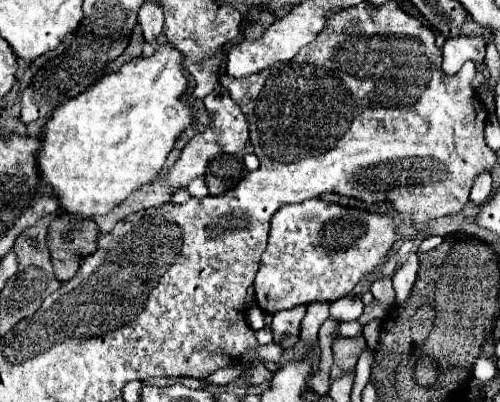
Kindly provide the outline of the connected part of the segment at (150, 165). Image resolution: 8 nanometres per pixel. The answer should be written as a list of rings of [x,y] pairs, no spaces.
[[[159,43],[151,57],[139,55],[137,59],[127,61],[119,71],[103,75],[87,91],[71,97],[53,111],[45,125],[43,149],[37,153],[37,165],[41,179],[57,191],[61,209],[79,219],[107,215],[133,191],[159,175],[175,141],[195,121],[191,105],[183,101],[187,89],[183,61],[185,57],[173,43]]]

